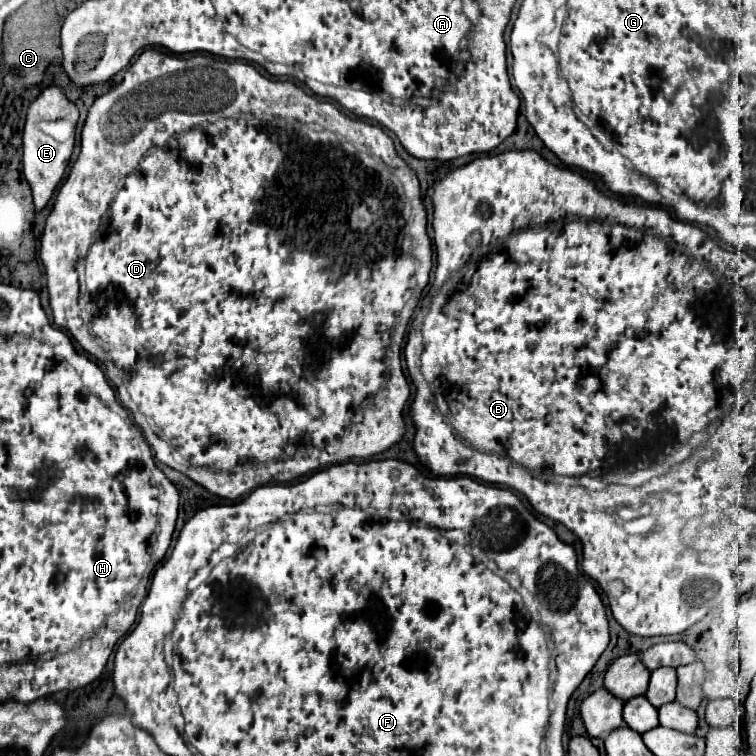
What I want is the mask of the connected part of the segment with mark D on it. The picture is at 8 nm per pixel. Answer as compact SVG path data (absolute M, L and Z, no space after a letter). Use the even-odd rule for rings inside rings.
M146 48L126 70L124 80L106 94L98 96L90 106L82 128L78 162L74 162L68 180L62 184L42 234L40 258L46 268L50 306L56 326L66 330L98 362L104 366L106 362L112 362L118 368L118 380L128 392L126 402L134 410L134 422L146 436L156 460L186 474L212 494L228 500L236 500L264 484L294 482L308 472L348 462L336 458L368 460L388 450L404 434L402 410L410 396L410 386L400 368L400 342L406 324L419 305L420 294L428 284L432 268L432 248L426 234L426 214L420 202L420 186L416 174L394 152L392 140L384 140L388 134L384 134L380 126L368 124L360 118L350 118L348 128L348 118L340 116L336 106L326 112L324 104L328 102L320 102L292 82L266 78L244 62L218 60L202 54L180 58L158 48ZM280 114L288 114L292 122L280 118ZM270 122L284 122L286 142L280 138L282 130L276 130L280 126ZM294 122L296 126L308 128L292 128L290 124ZM384 142L390 144L388 152L382 150ZM356 260L370 260L370 274L362 276Z

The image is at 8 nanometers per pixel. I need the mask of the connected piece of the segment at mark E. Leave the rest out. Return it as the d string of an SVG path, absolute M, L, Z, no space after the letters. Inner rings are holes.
M56 84L42 90L40 96L28 106L26 126L24 126L22 162L24 162L24 176L32 186L36 210L42 210L48 204L56 186L60 184L60 180L66 174L66 168L68 168L68 162L70 162L70 156L72 156L74 144L76 144L76 132L74 130L76 130L76 124L78 124L78 116L80 116L78 106ZM70 124L72 124L72 132L68 136L58 134L62 130L62 126L70 126Z

